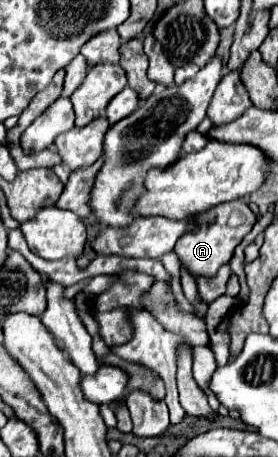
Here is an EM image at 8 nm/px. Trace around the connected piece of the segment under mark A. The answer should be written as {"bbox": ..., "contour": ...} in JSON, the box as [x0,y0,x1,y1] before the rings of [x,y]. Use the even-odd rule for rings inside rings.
{"bbox":[174,202,256,276],"contour":[[[224,202],[224,206],[214,206],[214,210],[206,210],[194,216],[196,224],[200,224],[196,230],[190,230],[182,234],[174,246],[174,252],[180,258],[180,264],[184,264],[194,276],[214,276],[222,264],[228,264],[234,248],[242,242],[242,238],[252,230],[256,222],[256,214],[248,208],[246,202]],[[230,214],[232,214],[232,226],[230,226]]]}

